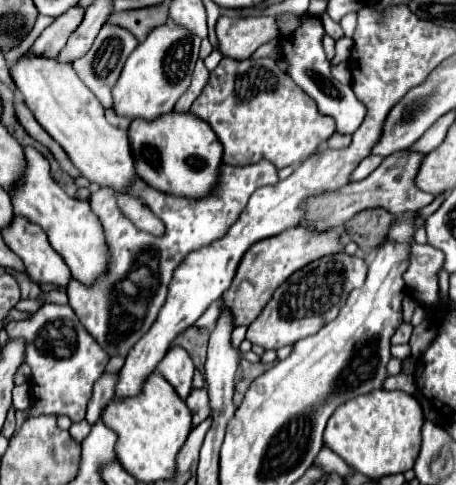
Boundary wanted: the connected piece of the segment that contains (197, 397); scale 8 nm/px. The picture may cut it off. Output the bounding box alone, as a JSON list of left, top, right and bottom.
[185,388,209,428]

